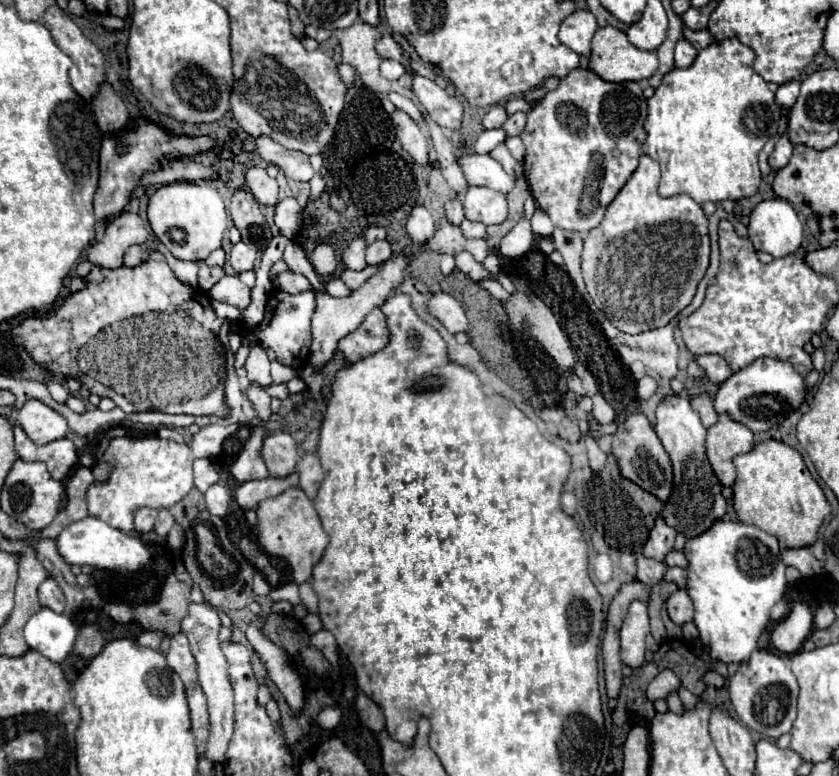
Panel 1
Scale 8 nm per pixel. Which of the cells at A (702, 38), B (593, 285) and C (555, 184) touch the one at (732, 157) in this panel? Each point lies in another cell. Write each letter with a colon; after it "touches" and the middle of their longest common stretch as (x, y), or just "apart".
A: touches (707, 47)
B: touches (659, 181)
C: touches (644, 128)

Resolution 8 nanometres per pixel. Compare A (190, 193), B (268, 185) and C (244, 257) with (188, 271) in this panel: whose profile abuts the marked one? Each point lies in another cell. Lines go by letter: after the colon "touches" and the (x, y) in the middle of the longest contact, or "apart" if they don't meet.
A: touches (172, 253)
B: apart
C: apart

